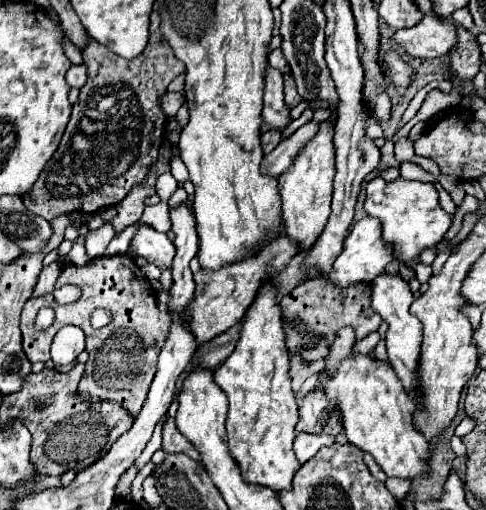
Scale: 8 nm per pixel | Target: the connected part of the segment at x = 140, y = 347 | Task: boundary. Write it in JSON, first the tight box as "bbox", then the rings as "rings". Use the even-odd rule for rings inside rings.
{"bbox":[20,254,170,416],"rings":[[[126,254],[98,256],[84,266],[64,264],[56,280],[56,288],[66,286],[66,284],[74,284],[80,288],[82,296],[76,302],[62,306],[62,304],[56,304],[54,294],[44,294],[44,296],[32,296],[22,310],[20,330],[22,330],[22,346],[24,346],[28,360],[48,362],[50,346],[52,346],[56,332],[66,324],[80,326],[86,334],[86,350],[90,354],[86,362],[86,372],[78,388],[80,398],[84,396],[86,398],[110,398],[122,404],[128,412],[132,412],[132,416],[138,416],[146,400],[148,388],[152,384],[152,378],[156,374],[156,360],[168,336],[168,324],[170,324],[170,320],[164,320],[164,316],[158,310],[156,292],[152,290],[142,270]],[[44,306],[50,306],[54,310],[54,322],[46,330],[38,330],[34,326],[34,320],[40,308]],[[96,308],[106,308],[114,316],[114,320],[100,330],[92,328],[90,324],[90,316]]]}

